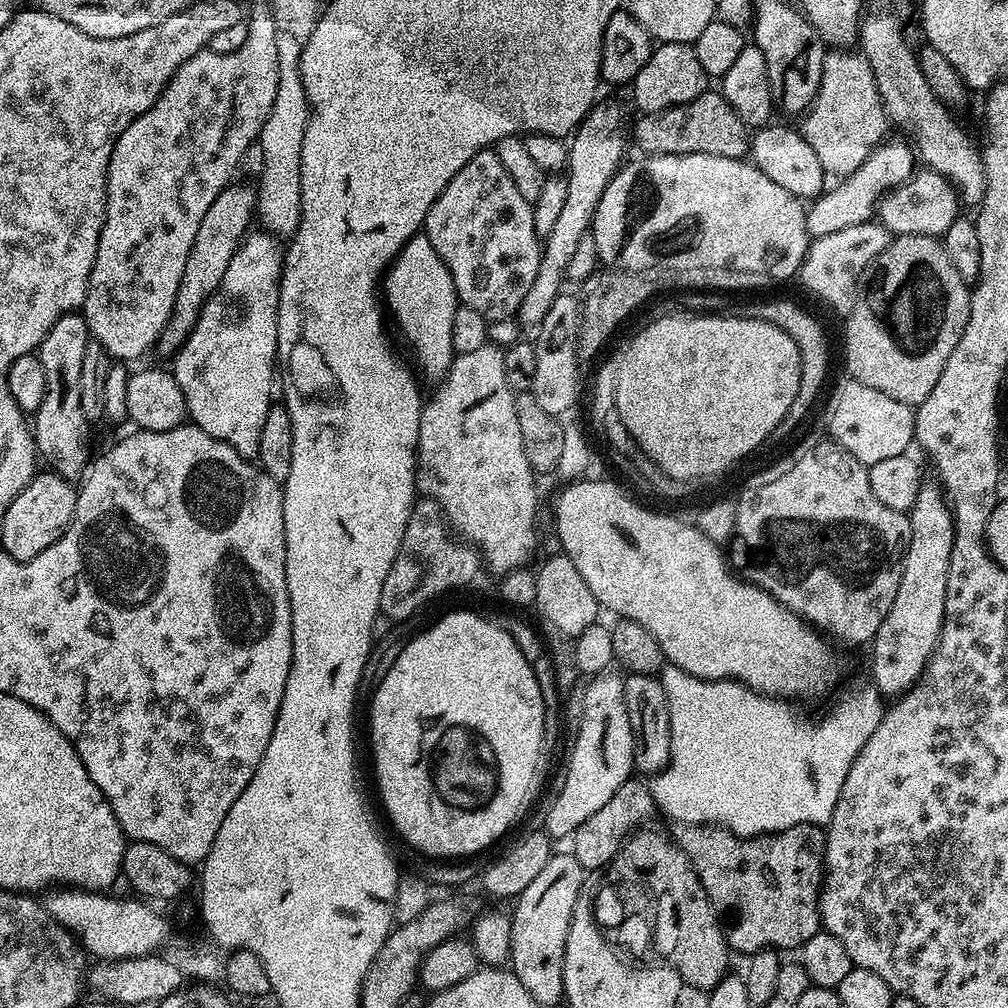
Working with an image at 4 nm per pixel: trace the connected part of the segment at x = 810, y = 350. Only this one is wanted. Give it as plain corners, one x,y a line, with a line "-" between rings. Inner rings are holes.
790,300
752,302
747,308
744,308
744,314
748,317
754,317
755,320
770,322
772,325
778,326
784,333
790,334
790,338
794,339
794,344
798,347
800,370
798,393
790,404
790,410
787,411
786,418
782,420
775,430
777,437
788,436
803,420
824,384
830,360
828,338
821,324
810,313

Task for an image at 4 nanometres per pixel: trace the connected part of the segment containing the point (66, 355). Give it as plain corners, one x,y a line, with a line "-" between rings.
69,314
50,326
50,334
46,334
38,349
42,370
46,370
46,394
42,406
34,413
36,450
43,459
44,456
48,459
47,467
51,471
69,482
79,481
90,464
87,440
90,422
82,414
82,402
78,398
82,354
86,354
89,339
83,315

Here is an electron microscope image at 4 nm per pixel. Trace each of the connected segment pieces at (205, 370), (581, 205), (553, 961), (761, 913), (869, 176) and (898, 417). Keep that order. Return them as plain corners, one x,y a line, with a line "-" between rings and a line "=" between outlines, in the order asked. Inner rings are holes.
263,230
245,235
243,244
230,258
230,266
220,283
220,291
204,303
192,331
171,357
170,371
182,386
188,416
210,438
225,440
244,460
255,461
262,425
274,403
272,397
272,367
278,364
276,355
276,315
280,301
280,273
282,271
282,244
275,235
=
603,100
593,104
592,109
585,114
568,144
566,203
563,205
562,214
555,221
553,230
543,241
538,278
534,278
534,286
516,311
514,319
521,329
539,329
546,314
550,314
550,306
554,306
554,298
558,294
556,284
565,283
570,258
574,258
578,242
589,231
606,186
622,167
620,158
624,154
626,142
628,143
630,120
624,117
622,105
615,104
612,100
=
554,854
546,862
546,866
542,866
542,870
538,870
538,878
534,878
534,882
530,882
530,886
526,886
526,890
522,890
522,894
515,897
514,904
516,904
516,909
510,912
512,921
512,929
510,930
510,971
516,975
518,982
522,982
522,986
526,986
530,998
534,998
541,1006
561,1003
564,1000
564,947
566,946
566,934
570,930
570,918
574,914
574,906
578,902
578,894
585,883
584,876
586,876
586,869
577,862
575,856
571,854
565,854
565,856
=
680,824
674,832
676,845
688,855
710,902
726,929
729,949
743,954
761,952
763,948
785,950
799,948
821,931
820,886
824,858
825,833
815,824
795,824
784,832
755,834
749,840
735,836
735,831
714,824
=
885,139
849,176
843,177
836,189
815,197
806,208
806,230
809,237
835,234
849,226
869,223
877,215
878,205
887,192
900,187
917,171
918,157
909,141
=
844,378
828,400
828,432
827,435
854,454
858,462
870,466
874,462
882,462
882,458
894,458
894,454
908,452
913,447
916,414
909,405
894,402
894,398
882,394
882,390

